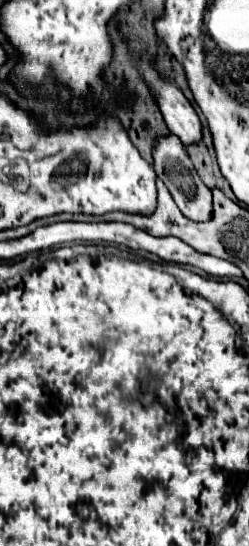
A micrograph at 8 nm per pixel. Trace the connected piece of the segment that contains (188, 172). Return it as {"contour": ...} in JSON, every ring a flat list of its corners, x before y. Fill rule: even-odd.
{"contour":[[166,134,166,136,158,136,154,146,152,146,152,158,154,158,154,172,156,176,166,184,166,188,170,190,174,202,178,204,178,208,182,210,182,214,194,222,204,222,210,218,212,212,212,192,210,188,200,180,200,176,196,174,192,160,184,148,184,144,174,136,174,134]]}

